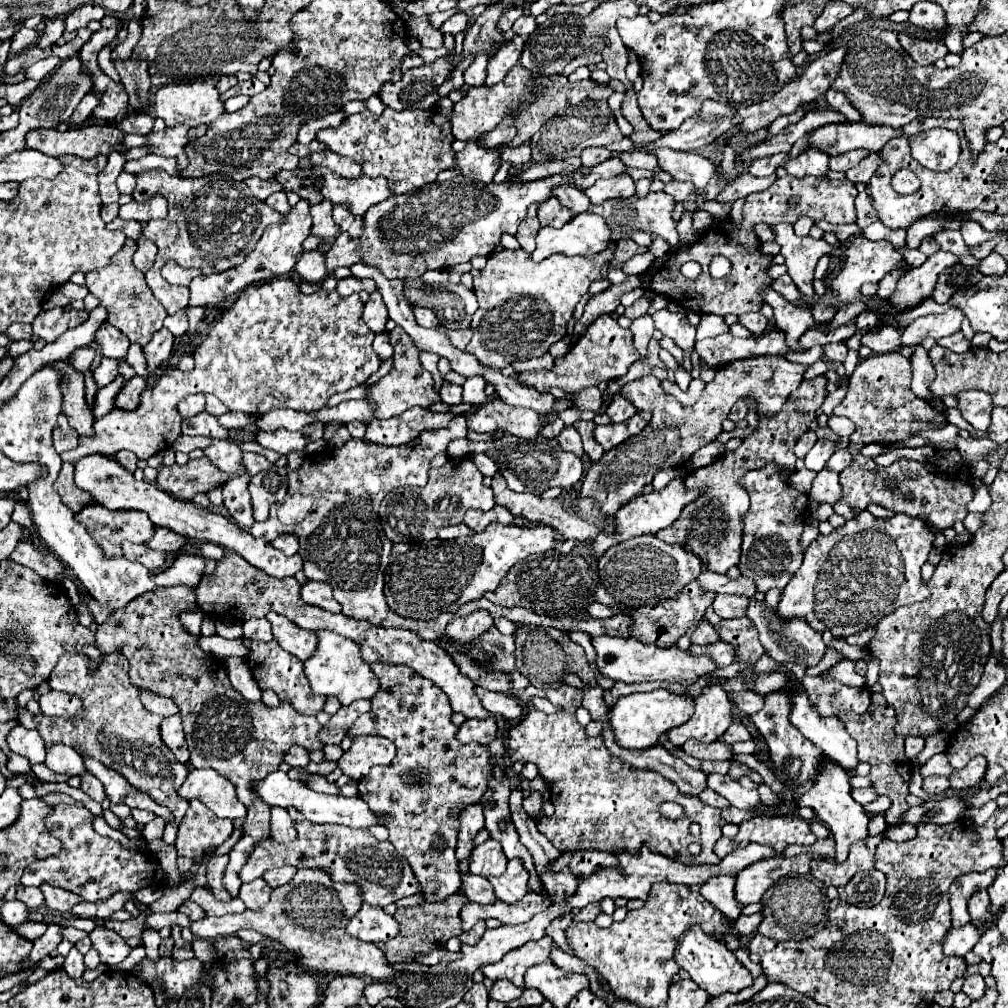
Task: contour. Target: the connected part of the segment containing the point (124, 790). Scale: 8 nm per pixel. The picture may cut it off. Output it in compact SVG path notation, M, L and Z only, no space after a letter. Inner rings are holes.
M83 758L83 764L87 766L87 770L103 784L107 798L113 804L127 804L129 808L143 808L143 810L151 810L157 816L171 820L171 812L165 806L155 804L147 794L135 790L119 772L103 766L101 762L97 762L95 758Z

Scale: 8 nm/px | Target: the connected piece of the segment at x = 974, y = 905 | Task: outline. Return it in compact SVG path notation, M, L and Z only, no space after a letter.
M977 890L973 894L973 898L969 900L969 914L971 914L971 922L975 926L983 926L985 922L991 922L987 890Z

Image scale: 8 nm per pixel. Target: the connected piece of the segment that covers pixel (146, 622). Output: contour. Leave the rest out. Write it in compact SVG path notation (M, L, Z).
M173 586L147 592L135 602L129 602L125 610L117 610L95 632L95 646L103 654L121 652L131 664L131 684L139 690L151 690L159 696L171 698L179 706L179 714L185 726L185 740L191 752L189 764L193 768L211 768L217 774L231 780L237 788L239 800L247 808L243 838L229 852L229 864L223 874L223 886L237 898L239 894L239 870L253 852L255 842L269 838L269 806L255 796L251 784L265 778L265 774L279 768L283 754L303 740L303 748L321 750L323 744L317 738L321 724L315 716L301 716L289 702L281 702L277 708L269 708L263 702L245 700L229 682L225 662L213 654L207 654L197 644L197 636L187 634L179 622L183 610L197 610L195 588Z

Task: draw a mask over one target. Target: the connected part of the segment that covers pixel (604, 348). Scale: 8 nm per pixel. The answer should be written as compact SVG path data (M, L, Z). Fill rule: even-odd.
M599 316L587 332L573 344L573 348L555 360L553 370L541 370L541 372L523 372L519 374L519 382L537 388L539 392L547 392L549 388L557 386L567 394L573 394L577 390L585 390L589 386L599 386L601 382L609 382L613 378L619 378L627 374L629 366L639 360L639 352L633 346L633 334L631 330L623 330L611 316Z

